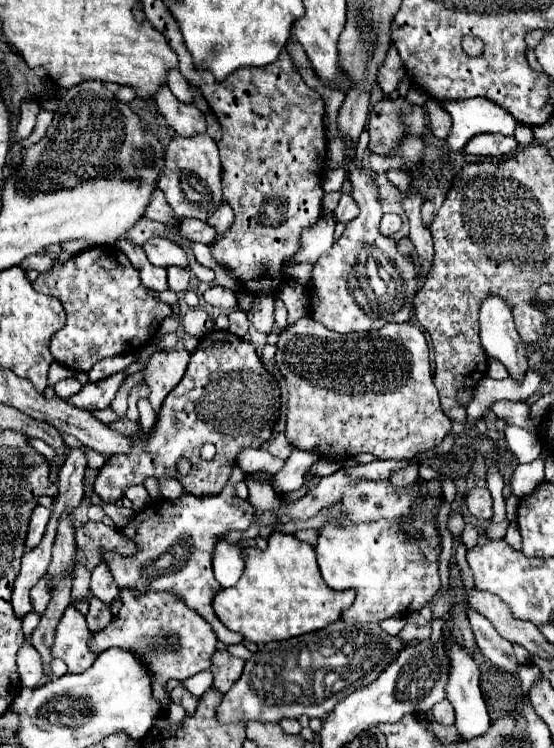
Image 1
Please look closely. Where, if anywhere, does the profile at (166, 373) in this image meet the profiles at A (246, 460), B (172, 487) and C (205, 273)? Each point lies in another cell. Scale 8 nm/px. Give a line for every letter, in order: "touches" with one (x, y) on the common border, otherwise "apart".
A: apart
B: apart
C: apart

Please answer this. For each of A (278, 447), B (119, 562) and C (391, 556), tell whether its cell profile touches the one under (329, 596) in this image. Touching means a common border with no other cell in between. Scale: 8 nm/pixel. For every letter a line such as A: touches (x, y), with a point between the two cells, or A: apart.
A: apart
B: touches (222, 622)
C: touches (332, 587)

